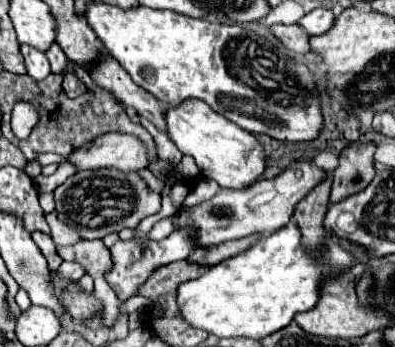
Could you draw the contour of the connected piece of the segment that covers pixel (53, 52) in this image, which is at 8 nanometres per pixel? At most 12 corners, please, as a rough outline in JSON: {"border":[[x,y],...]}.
{"border":[[58,45],[46,57],[56,75],[66,73],[68,59]]}

